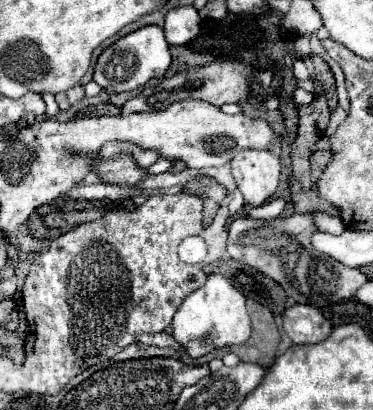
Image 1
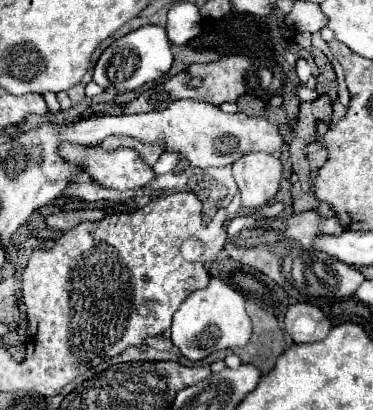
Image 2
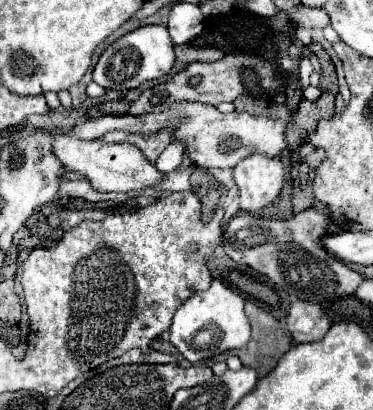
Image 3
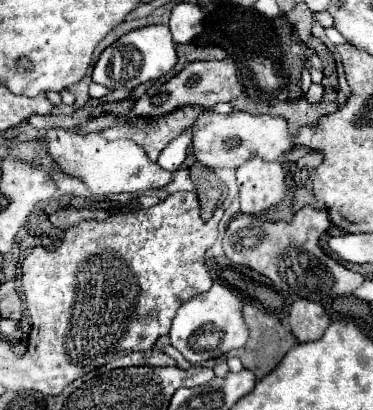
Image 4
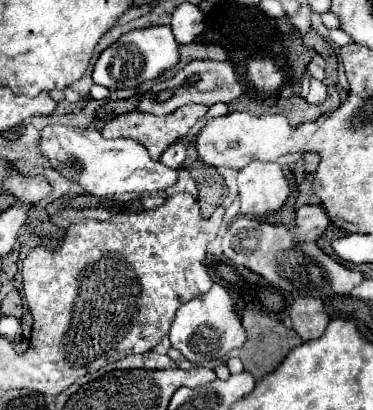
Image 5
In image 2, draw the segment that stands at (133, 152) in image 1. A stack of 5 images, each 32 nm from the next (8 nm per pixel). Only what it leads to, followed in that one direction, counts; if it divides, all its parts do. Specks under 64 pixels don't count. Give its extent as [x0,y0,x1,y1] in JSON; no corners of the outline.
[102,136,162,166]

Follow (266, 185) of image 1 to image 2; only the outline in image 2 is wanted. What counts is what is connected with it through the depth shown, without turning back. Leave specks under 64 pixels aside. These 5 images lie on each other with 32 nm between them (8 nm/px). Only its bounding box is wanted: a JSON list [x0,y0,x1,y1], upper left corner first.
[232,152,282,210]

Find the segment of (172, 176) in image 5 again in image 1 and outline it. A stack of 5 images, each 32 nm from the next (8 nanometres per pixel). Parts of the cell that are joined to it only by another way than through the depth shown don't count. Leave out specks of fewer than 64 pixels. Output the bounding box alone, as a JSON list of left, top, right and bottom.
[92,156,146,186]

